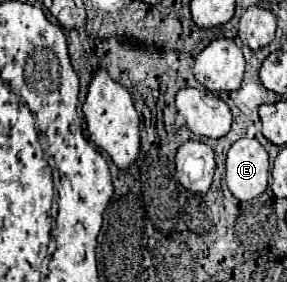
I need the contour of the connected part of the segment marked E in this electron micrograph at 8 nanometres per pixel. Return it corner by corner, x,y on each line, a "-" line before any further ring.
242,137
228,149
226,183
240,201
254,199
268,187
268,153
254,137

